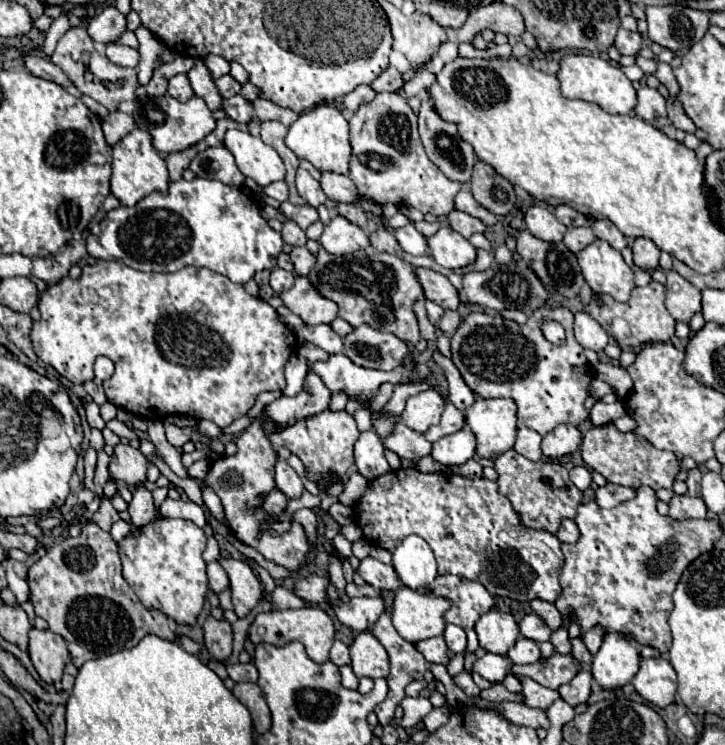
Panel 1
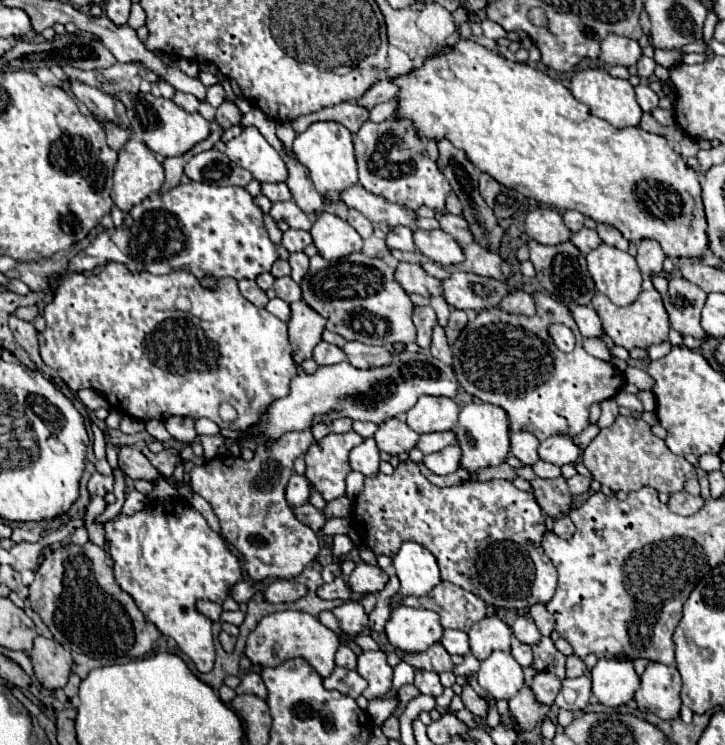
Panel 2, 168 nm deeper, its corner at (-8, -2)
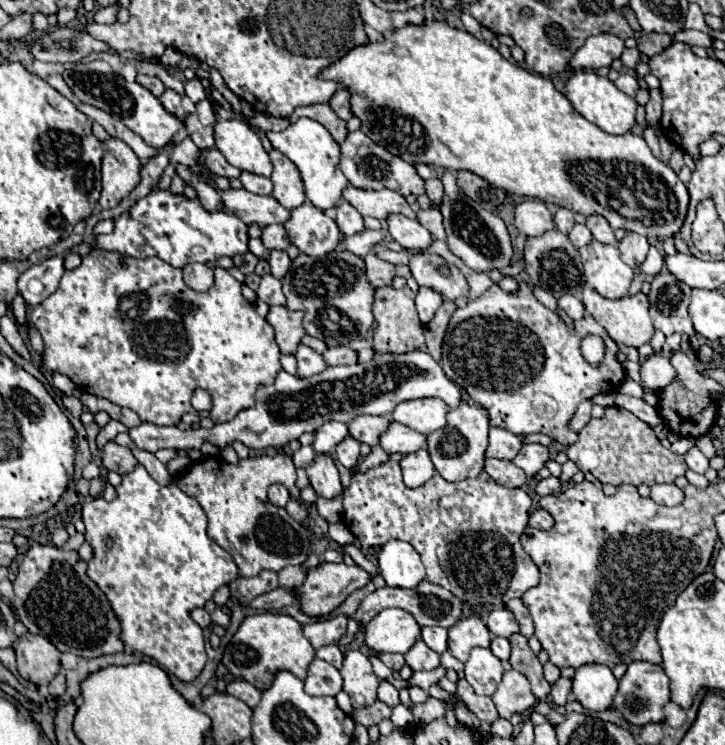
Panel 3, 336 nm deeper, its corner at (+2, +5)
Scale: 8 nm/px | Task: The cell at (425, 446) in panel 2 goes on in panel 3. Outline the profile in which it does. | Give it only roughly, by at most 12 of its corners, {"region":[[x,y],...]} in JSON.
{"region":[[392,422],[380,438],[388,454],[418,452],[426,434]]}

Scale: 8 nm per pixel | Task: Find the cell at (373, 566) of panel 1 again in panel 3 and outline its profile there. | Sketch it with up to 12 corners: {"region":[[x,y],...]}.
{"region":[[322,562],[296,588],[310,616],[326,616],[366,586],[360,566]]}

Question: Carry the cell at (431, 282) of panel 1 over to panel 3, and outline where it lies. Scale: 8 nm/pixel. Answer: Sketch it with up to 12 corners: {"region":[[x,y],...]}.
{"region":[[368,254],[366,276],[374,288],[390,286],[396,276],[410,278],[410,268]]}

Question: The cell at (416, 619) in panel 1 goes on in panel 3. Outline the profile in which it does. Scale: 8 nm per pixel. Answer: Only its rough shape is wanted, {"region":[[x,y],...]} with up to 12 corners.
{"region":[[386,608],[366,626],[376,654],[408,652],[420,624],[402,608]]}

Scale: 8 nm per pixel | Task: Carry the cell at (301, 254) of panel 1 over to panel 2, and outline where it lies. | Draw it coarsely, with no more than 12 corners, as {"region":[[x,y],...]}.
{"region":[[292,253],[288,263],[290,277],[296,283],[308,271],[308,257],[304,253]]}

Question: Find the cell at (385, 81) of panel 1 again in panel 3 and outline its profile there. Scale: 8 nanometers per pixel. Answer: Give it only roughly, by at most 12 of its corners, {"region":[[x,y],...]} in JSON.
{"region":[[346,88],[330,98],[330,106],[342,120],[352,118],[350,92]]}

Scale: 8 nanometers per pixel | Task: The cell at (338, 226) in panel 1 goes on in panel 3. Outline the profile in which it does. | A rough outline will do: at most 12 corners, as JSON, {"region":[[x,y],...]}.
{"region":[[310,202],[284,226],[308,256],[324,256],[342,240],[336,220]]}

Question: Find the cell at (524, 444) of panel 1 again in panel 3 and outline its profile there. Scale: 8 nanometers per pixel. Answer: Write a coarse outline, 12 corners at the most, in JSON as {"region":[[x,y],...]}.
{"region":[[490,428],[486,456],[514,460],[524,436]]}

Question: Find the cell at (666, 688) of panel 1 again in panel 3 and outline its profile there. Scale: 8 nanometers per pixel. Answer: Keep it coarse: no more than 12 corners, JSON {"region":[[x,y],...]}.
{"region":[[630,662],[614,698],[630,724],[664,722],[662,666]]}

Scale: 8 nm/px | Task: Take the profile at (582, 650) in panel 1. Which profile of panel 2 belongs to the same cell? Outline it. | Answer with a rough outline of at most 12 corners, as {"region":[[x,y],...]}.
{"region":[[576,655],[566,659],[566,675],[580,677],[586,673],[584,661]]}

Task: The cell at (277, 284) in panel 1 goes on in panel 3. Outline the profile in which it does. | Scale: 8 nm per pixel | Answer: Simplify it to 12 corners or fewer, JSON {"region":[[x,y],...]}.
{"region":[[262,276],[258,298],[270,306],[286,304],[282,282]]}

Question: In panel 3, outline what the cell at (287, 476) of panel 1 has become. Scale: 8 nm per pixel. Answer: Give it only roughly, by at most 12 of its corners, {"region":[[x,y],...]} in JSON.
{"region":[[284,484],[268,488],[268,500],[276,506],[286,506],[290,492]]}

